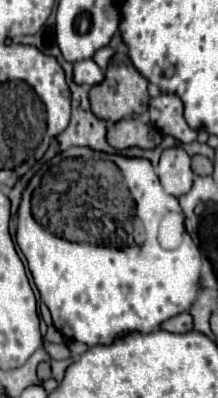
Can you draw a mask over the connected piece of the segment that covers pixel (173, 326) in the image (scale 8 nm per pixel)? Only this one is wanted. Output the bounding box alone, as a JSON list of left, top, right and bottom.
[161,312,193,332]

